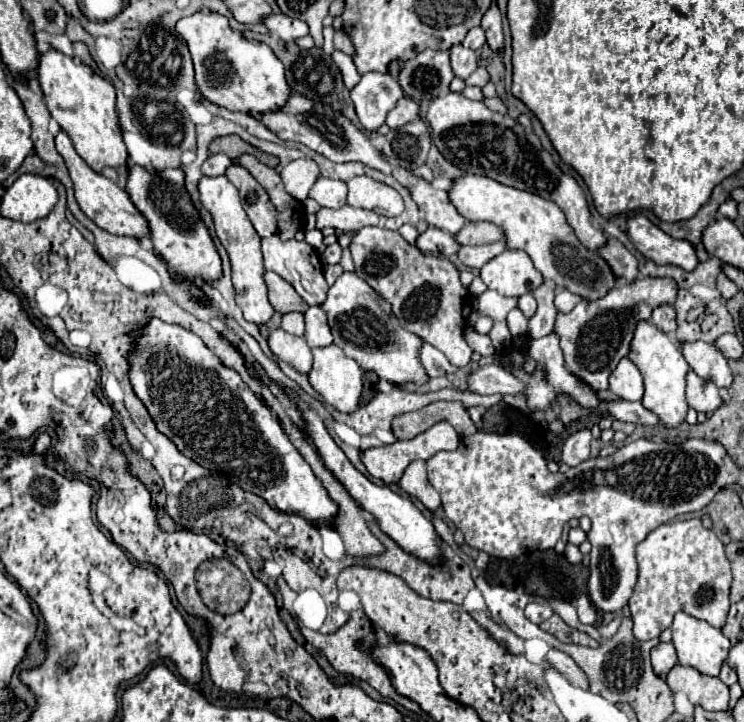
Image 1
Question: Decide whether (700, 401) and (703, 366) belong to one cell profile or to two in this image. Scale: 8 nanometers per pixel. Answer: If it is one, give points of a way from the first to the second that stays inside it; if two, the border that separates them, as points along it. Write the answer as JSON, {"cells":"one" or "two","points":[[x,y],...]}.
{"cells":"two","points":[[689,369],[692,369],[698,376],[700,376],[700,378],[706,378],[706,380],[711,380],[712,382],[714,382],[714,384],[719,389]]}

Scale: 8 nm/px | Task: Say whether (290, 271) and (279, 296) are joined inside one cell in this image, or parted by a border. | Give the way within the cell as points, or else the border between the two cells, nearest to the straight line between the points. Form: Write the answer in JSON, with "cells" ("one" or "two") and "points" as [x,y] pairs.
{"cells":"two","points":[[265,271],[275,272],[286,282],[290,282],[294,290],[300,294],[309,306]]}

